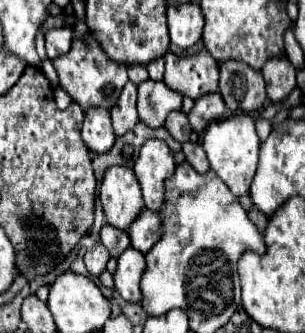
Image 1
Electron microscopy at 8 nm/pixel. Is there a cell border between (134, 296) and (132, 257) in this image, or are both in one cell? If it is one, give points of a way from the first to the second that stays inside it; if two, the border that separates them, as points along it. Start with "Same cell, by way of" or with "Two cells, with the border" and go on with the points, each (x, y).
Same cell, by way of (135, 295), (132, 276)

